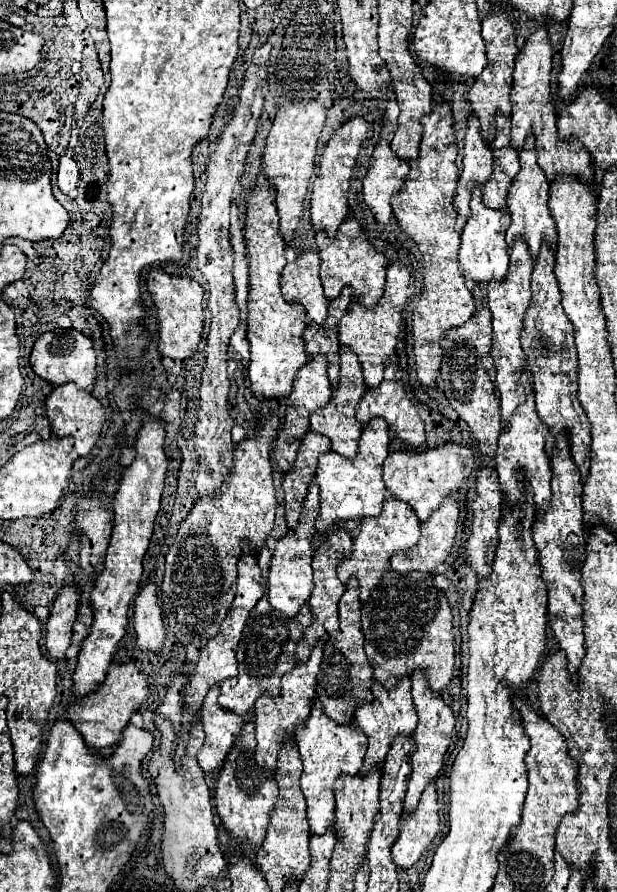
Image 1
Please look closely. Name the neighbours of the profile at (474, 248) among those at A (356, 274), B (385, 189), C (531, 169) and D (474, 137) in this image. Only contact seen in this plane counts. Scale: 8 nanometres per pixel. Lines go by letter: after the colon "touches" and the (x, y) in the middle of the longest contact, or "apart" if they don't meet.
A: apart
B: apart
C: touches (508, 227)
D: touches (469, 211)

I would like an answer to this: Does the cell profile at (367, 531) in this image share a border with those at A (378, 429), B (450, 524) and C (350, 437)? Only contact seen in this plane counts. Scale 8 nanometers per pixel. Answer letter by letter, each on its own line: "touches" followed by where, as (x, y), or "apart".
A: touches (381, 510)
B: touches (407, 550)
C: apart

